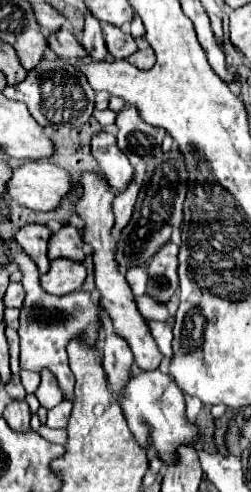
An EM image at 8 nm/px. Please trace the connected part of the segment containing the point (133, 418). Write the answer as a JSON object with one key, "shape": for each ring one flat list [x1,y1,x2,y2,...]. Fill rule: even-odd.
{"shape":[[135,369,135,375,131,375,131,383,127,385,127,399,123,399,121,409,125,413,125,419,137,445,147,449,149,453,155,453,165,467,179,463,177,449,181,445,191,445,195,449,203,447,201,429,195,425,195,421,187,419,185,415,185,393,169,375,161,373,159,369,155,371]]}

